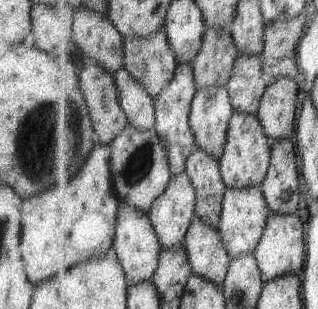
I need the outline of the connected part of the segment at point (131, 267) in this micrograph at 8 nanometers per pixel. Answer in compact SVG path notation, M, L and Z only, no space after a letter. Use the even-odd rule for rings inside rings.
M124 206L119 210L116 229L113 253L116 254L120 265L127 273L130 287L143 282L152 283L156 270L159 268L159 257L163 247L160 245L158 233L151 222L150 215L135 210L132 206Z

